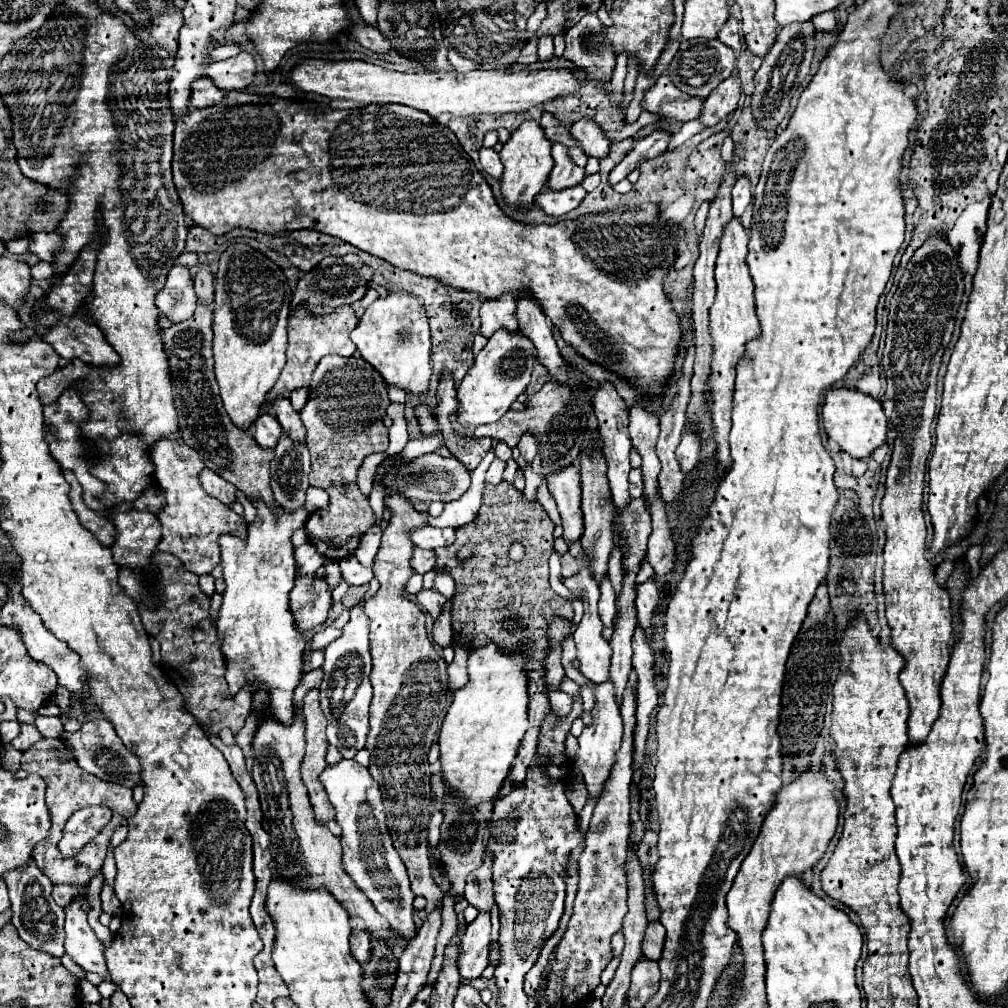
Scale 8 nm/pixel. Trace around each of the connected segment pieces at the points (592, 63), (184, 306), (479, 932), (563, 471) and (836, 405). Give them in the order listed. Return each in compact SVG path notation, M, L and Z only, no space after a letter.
M594 12L586 14L578 24L574 24L566 34L566 50L564 58L572 60L576 68L584 68L590 76L602 80L600 86L610 78L616 62L610 54L608 46L600 38L602 22Z
M174 266L168 272L168 280L164 288L156 296L158 310L168 316L172 322L184 322L192 316L196 308L196 292L192 286L192 278L188 268Z
M480 912L474 922L468 924L462 938L462 956L458 970L464 980L476 980L488 966L490 950L490 912Z
M574 462L572 466L558 468L558 472L550 472L546 476L548 490L558 504L558 512L562 516L562 528L566 542L576 542L582 536L582 510L580 510L580 466Z
M848 388L830 390L826 394L824 406L822 406L822 424L828 438L836 440L844 452L860 460L870 456L878 446L882 446L888 434L888 420L884 416L882 404L872 396L866 396L858 390L848 390Z

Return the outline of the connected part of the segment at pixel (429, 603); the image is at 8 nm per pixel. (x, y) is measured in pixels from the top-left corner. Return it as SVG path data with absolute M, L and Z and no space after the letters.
M422 588L418 594L416 594L416 600L418 600L418 604L432 616L432 620L436 620L436 616L440 614L440 610L442 610L442 606L444 606L444 602L446 602L446 598L438 592L438 590L426 590L426 588Z

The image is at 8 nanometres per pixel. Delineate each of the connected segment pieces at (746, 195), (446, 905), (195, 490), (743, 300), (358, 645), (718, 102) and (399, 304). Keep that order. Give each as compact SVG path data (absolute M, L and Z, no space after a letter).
M740 176L732 188L732 202L734 202L734 216L742 216L744 208L752 200L752 184L748 176Z
M446 892L446 896L442 898L442 928L440 928L437 936L435 947L435 956L432 960L430 974L427 977L426 985L431 985L436 980L436 974L442 966L442 958L444 958L444 948L448 944L448 940L454 936L456 926L458 926L458 918L456 918L456 896L452 892Z
M162 438L154 442L148 450L150 460L156 468L154 476L160 488L166 494L166 508L158 514L158 520L162 524L162 538L158 542L160 552L170 552L176 558L182 560L184 568L194 574L206 574L212 572L216 564L220 564L220 548L218 548L218 536L220 534L236 534L244 538L246 534L246 522L242 516L234 514L226 504L218 502L214 496L208 496L198 480L200 470L204 468L198 452L194 448Z
M732 218L724 226L724 234L720 238L720 252L716 260L716 300L710 308L710 332L712 332L712 374L708 378L710 394L712 394L712 426L716 432L718 444L718 460L720 460L720 476L724 476L726 468L730 466L730 450L728 450L728 432L730 432L730 410L732 410L732 392L734 392L734 378L736 378L736 362L744 354L744 344L750 338L760 334L760 324L754 310L754 284L748 274L748 266L744 262L748 252L748 232L740 224L738 218Z
M364 600L350 608L350 620L342 628L342 636L334 640L324 650L324 678L320 684L320 708L328 720L328 742L336 746L344 758L354 758L358 750L366 744L368 734L368 706L372 698L372 684L368 674L372 670L370 646L368 646L368 630L370 620L364 614Z
M738 74L722 80L722 84L718 84L718 88L706 98L700 120L706 126L718 124L722 118L726 118L730 112L736 110L740 96L742 96L742 84Z
M390 290L388 296L376 298L360 318L358 326L350 332L358 354L370 362L388 384L398 384L404 392L424 394L432 376L430 366L430 326L426 310L418 296L412 292Z

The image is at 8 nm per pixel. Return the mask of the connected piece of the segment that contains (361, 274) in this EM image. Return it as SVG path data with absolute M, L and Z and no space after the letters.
M346 254L342 258L328 256L318 264L318 268L312 268L298 280L296 292L292 296L290 312L294 312L298 304L306 304L306 310L312 316L326 316L326 312L334 312L334 308L340 308L344 304L352 306L356 300L364 296L370 280L372 280L372 270L364 262L360 262L356 254Z

